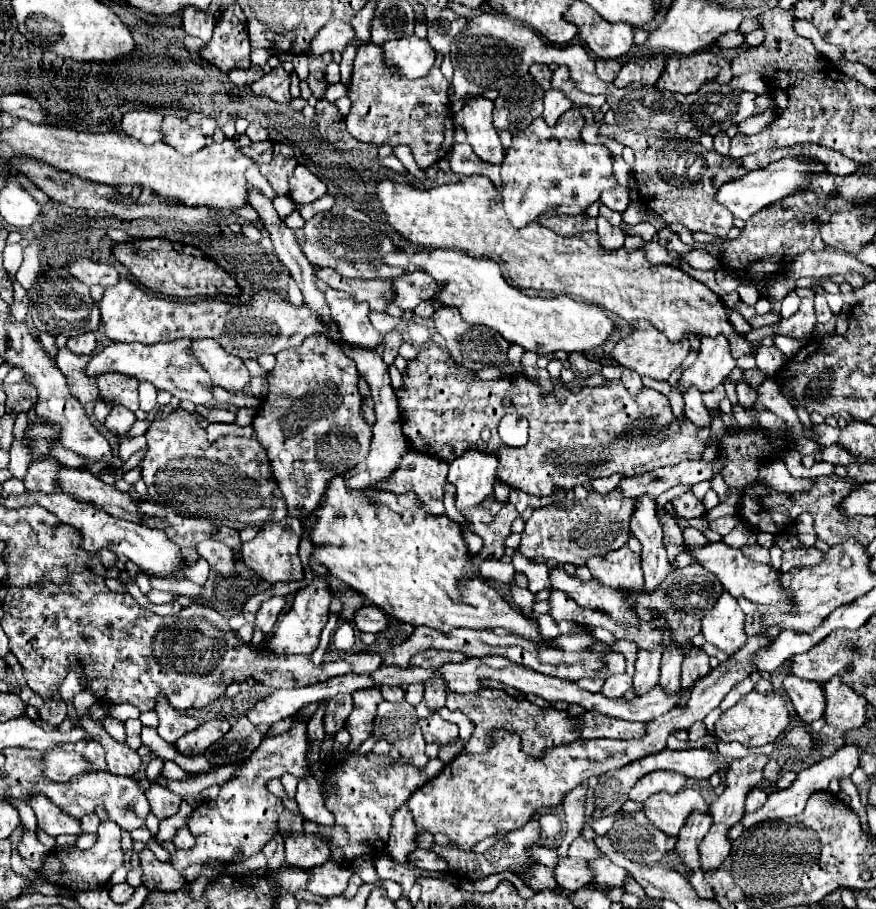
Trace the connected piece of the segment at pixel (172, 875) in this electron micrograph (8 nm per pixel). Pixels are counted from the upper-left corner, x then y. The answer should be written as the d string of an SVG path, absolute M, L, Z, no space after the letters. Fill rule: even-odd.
M139 852L139 860L143 870L141 884L149 892L153 892L153 888L157 892L177 892L187 884L187 880L169 862L159 862L153 852Z

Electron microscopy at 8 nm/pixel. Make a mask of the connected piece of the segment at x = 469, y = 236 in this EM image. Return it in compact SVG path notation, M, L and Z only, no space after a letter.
M467 176L455 184L443 184L437 188L429 188L429 190L421 190L411 184L401 184L395 180L379 180L375 194L381 202L387 222L403 238L411 240L413 244L421 244L425 248L465 250L475 258L495 260L501 266L501 270L511 278L513 286L517 286L517 288L535 288L535 290L575 296L581 302L597 304L599 308L621 316L629 324L647 320L659 332L663 332L671 342L677 342L689 334L697 334L697 336L723 334L723 336L729 336L735 358L751 352L751 344L743 336L737 336L733 326L729 324L727 312L723 310L719 296L715 292L711 292L705 284L689 278L689 274L685 274L677 266L651 264L645 258L643 250L635 250L629 254L625 248L619 248L617 252L609 252L599 244L599 240L595 238L593 232L585 232L585 234L577 234L577 236L559 236L541 224L513 228L503 212L501 192L493 186L493 182L487 176Z

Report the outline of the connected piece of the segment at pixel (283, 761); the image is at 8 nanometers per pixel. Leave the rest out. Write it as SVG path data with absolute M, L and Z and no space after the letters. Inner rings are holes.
M295 720L295 726L289 728L283 734L269 736L261 742L259 750L253 752L233 774L231 780L227 780L221 786L221 792L215 800L201 802L193 816L189 818L187 826L191 834L195 836L195 846L191 850L175 850L169 856L169 862L183 870L191 864L199 864L205 860L219 860L219 862L243 862L251 854L263 850L263 846L277 834L277 818L283 812L281 800L267 792L265 784L267 780L275 776L283 776L285 772L291 772L295 776L307 776L309 768L305 764L307 754L307 722Z

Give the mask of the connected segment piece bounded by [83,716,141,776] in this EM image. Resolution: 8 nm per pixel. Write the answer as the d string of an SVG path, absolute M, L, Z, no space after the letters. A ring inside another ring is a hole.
M83 716L83 728L93 734L95 740L99 740L105 748L105 756L107 756L107 766L109 772L113 774L121 774L121 776L135 776L141 768L141 758L135 750L131 750L127 744L119 744L101 728L99 722L89 720L87 716Z

